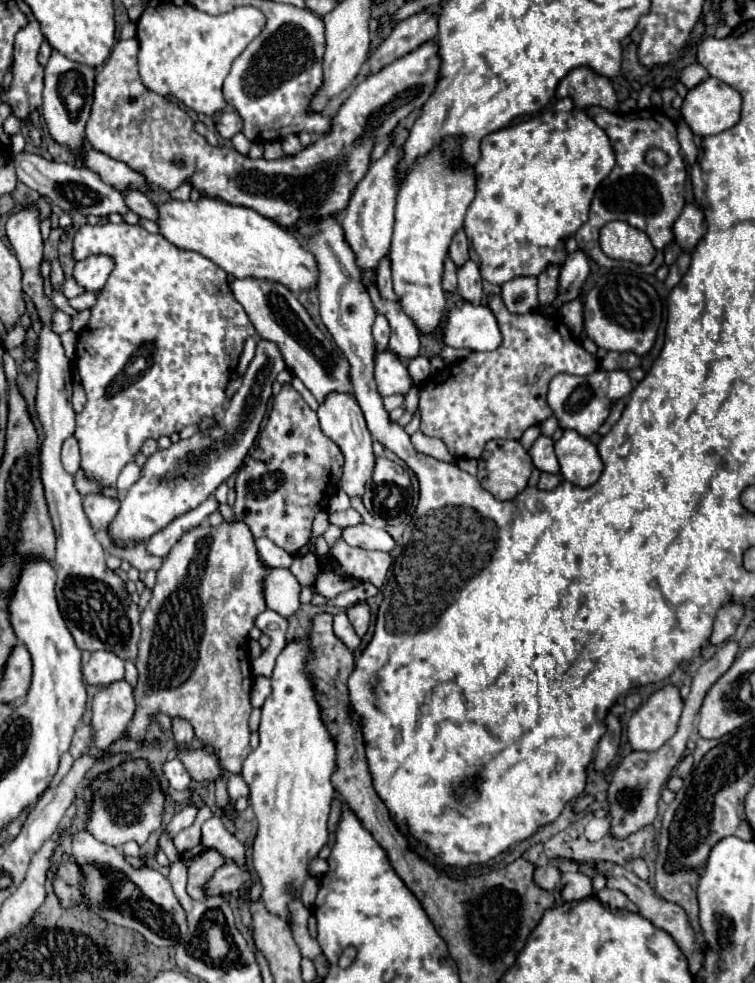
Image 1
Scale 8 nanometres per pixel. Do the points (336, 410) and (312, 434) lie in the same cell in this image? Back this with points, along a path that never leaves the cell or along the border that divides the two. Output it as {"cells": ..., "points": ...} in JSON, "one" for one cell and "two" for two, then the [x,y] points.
{"cells":"two","points":[[317,411],[319,424],[324,435],[338,445],[345,457],[343,474],[341,474],[338,485],[340,493]]}

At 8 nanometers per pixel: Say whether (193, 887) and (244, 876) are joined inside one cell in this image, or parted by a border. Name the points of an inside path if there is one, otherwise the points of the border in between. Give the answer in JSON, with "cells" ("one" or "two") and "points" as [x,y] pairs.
{"cells":"two","points":[[206,897],[205,892],[203,892],[206,881],[228,861]]}

